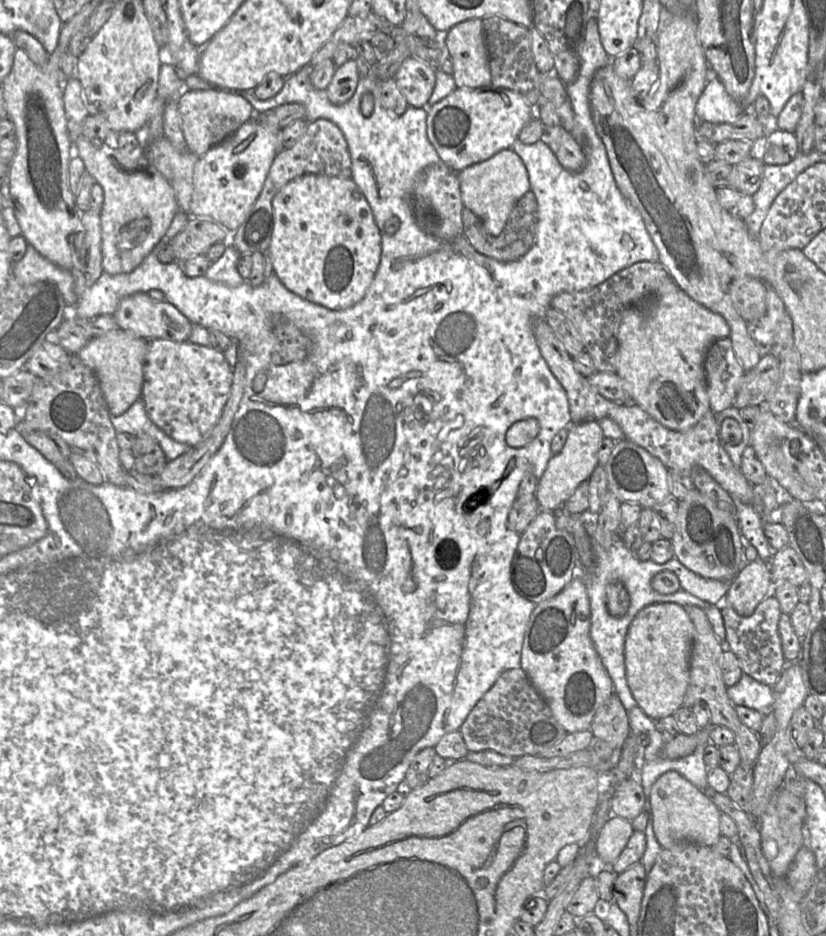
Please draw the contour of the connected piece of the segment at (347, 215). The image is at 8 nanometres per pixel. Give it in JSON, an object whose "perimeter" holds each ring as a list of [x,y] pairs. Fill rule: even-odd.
{"perimeter":[[[306,174],[287,183],[272,200],[274,226],[268,252],[274,274],[290,292],[314,304],[330,310],[346,310],[358,304],[366,295],[378,269],[381,259],[381,235],[374,220],[368,201],[352,178],[320,174]]]}

